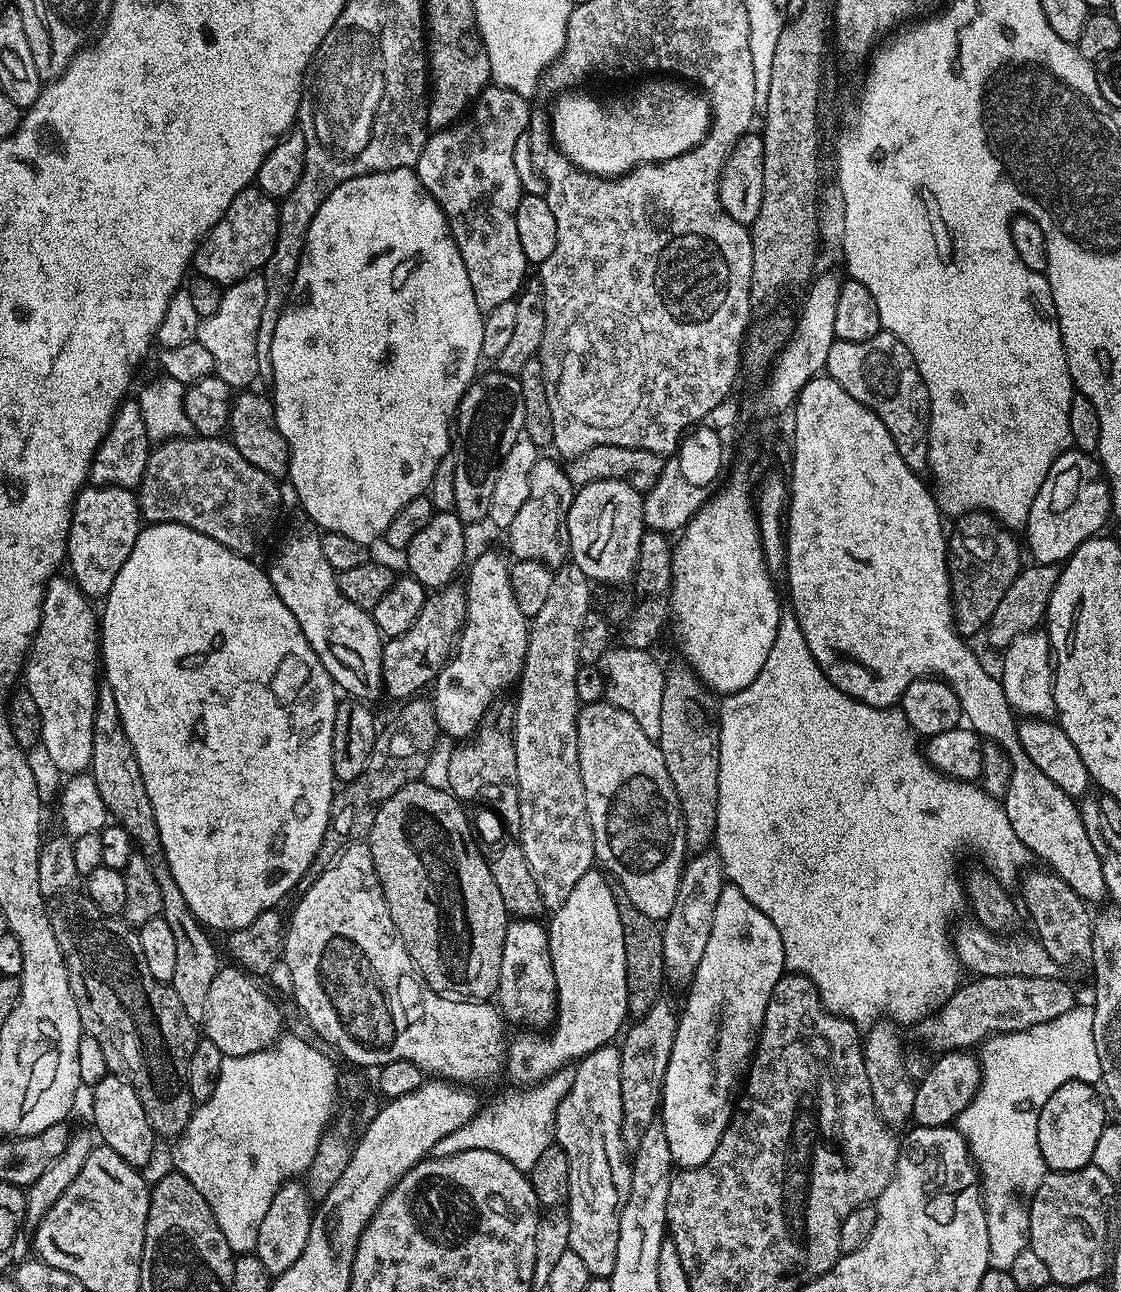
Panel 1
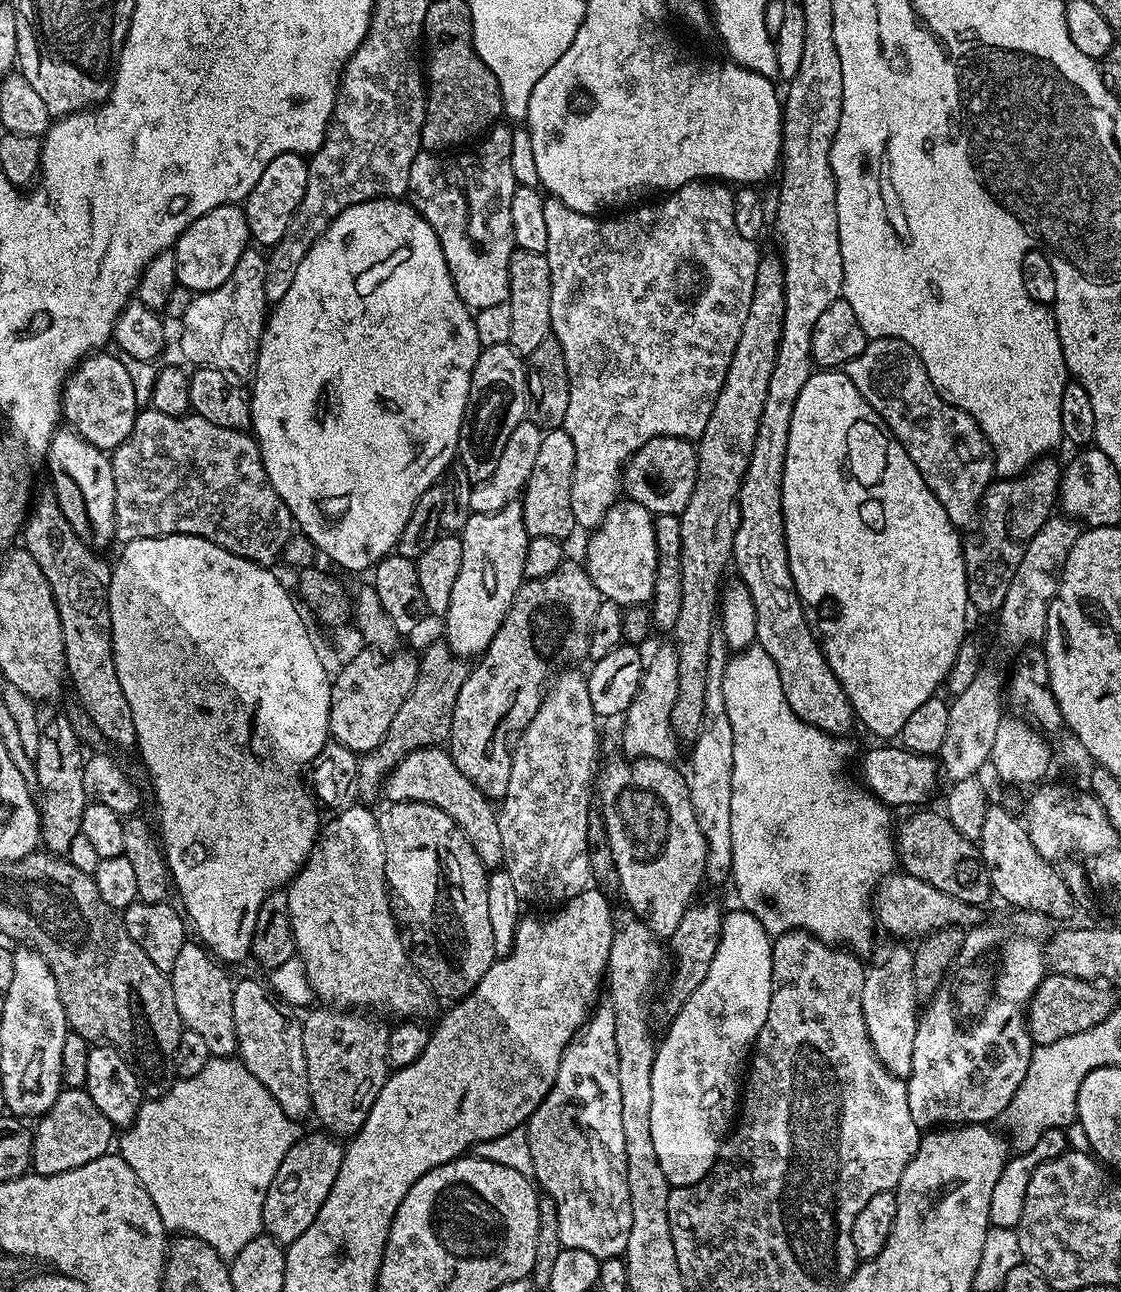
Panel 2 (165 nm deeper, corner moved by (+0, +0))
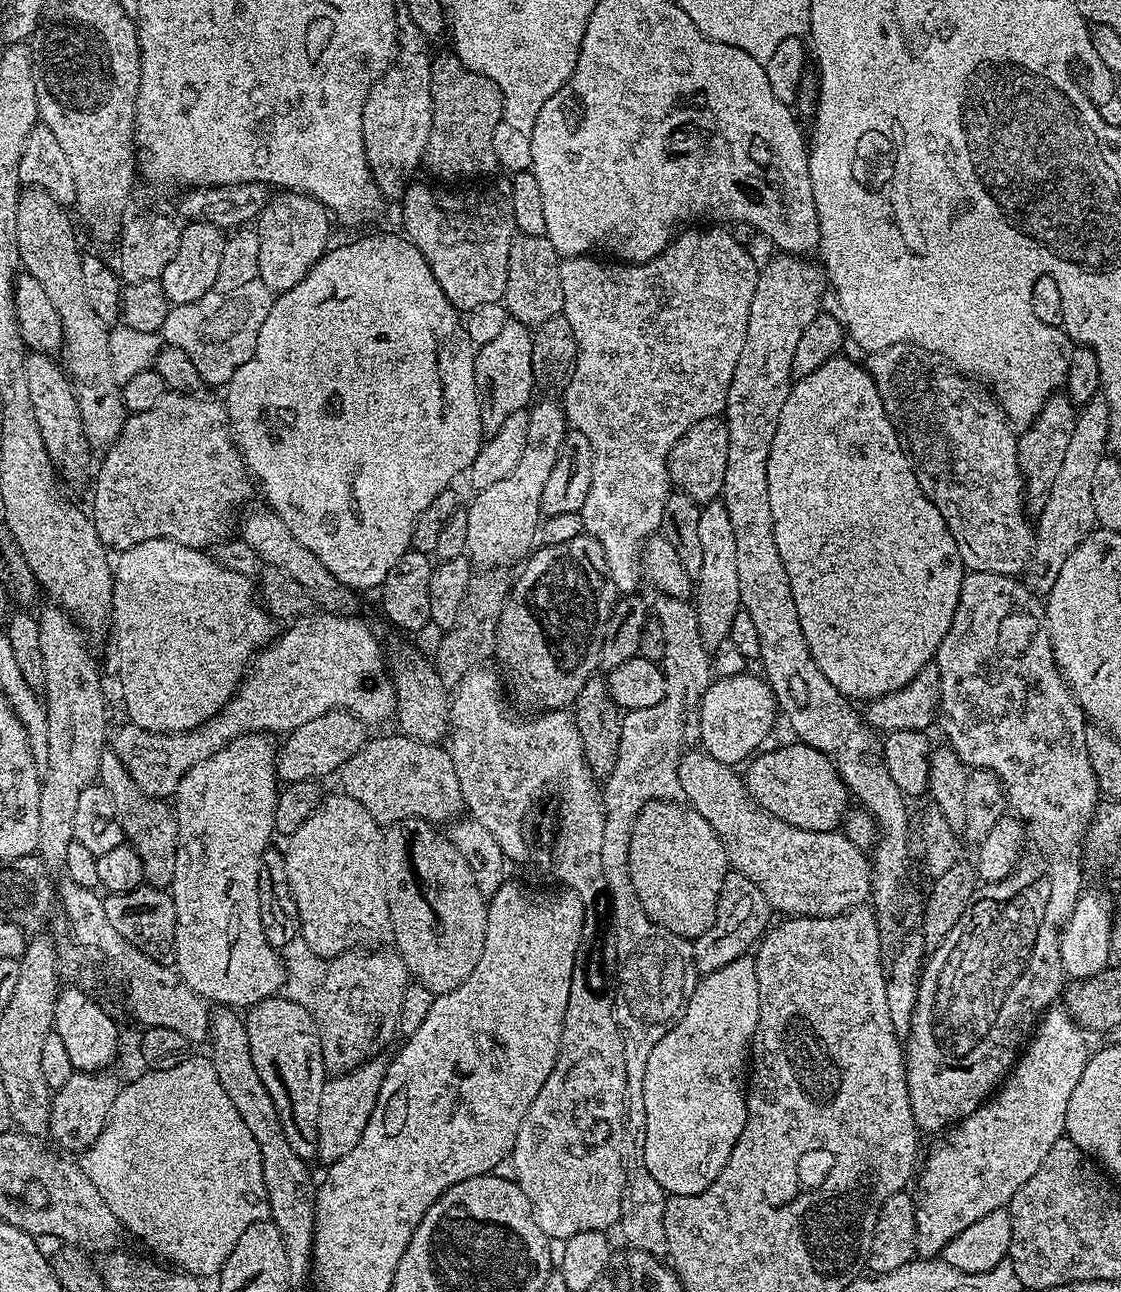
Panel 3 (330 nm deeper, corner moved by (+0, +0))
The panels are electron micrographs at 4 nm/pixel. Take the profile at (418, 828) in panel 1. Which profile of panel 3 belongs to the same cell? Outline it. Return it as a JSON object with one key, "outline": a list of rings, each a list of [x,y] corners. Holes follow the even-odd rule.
{"outline":[[[401,820],[391,825],[382,836],[382,863],[388,923],[391,939],[396,939],[395,951],[404,959],[409,977],[439,994],[458,990],[458,986],[474,974],[474,966],[478,966],[478,958],[482,958],[482,942],[486,942],[488,906],[478,890],[478,882],[474,882],[474,874],[470,874],[470,866],[466,866],[466,858],[458,854],[443,831],[435,832],[432,828],[435,827],[426,820]]]}

